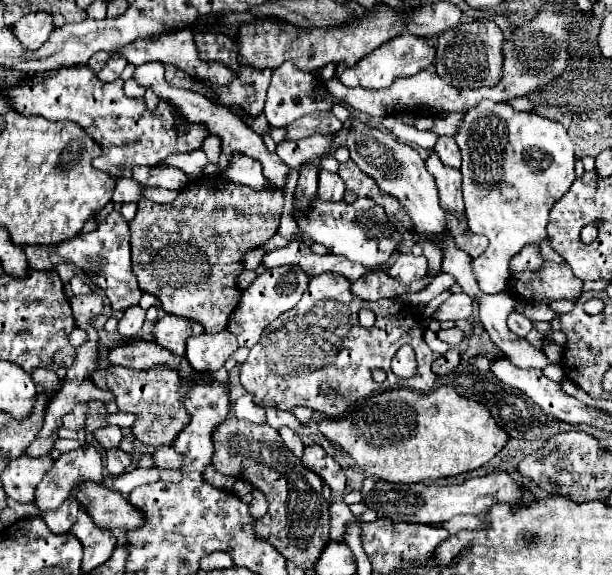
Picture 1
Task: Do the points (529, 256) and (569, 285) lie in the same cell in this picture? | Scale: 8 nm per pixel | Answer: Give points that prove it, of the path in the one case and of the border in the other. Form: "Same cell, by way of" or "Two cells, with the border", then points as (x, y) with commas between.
Two cells, with the border (512, 273), (535, 273), (543, 270), (546, 262)

